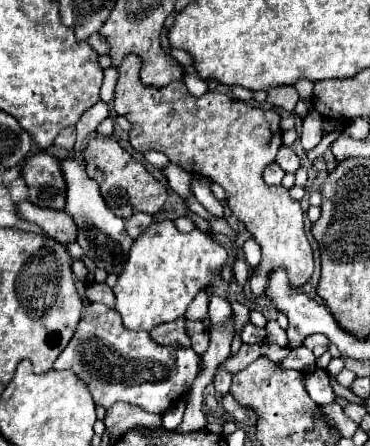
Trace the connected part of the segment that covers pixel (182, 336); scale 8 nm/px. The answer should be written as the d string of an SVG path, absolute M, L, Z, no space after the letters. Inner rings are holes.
M181 317L177 323L175 323L175 337L173 341L179 345L179 347L189 347L191 345L191 337L189 337L189 331L185 327L185 317Z

